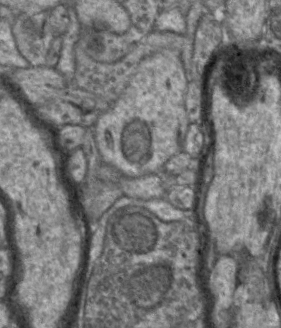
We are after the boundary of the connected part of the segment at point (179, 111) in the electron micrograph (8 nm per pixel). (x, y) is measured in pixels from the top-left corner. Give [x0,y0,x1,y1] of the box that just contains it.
[94,50,190,178]

